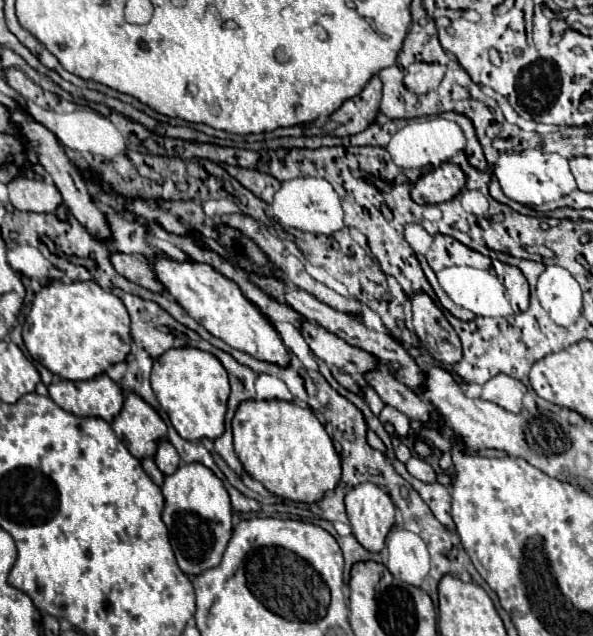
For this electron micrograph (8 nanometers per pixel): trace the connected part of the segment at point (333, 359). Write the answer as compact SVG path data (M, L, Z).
M303 321L301 335L319 359L323 359L327 365L335 365L337 369L347 371L349 375L359 377L377 365L369 353L347 345L341 337L327 333L327 329L321 325L311 325L311 321Z

